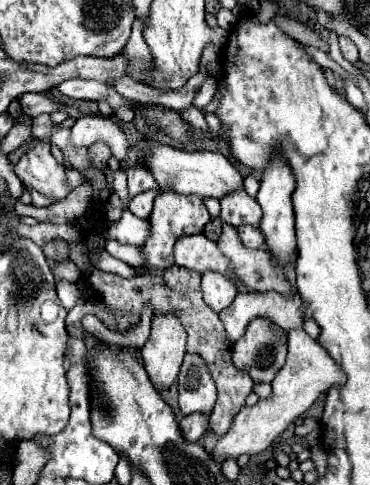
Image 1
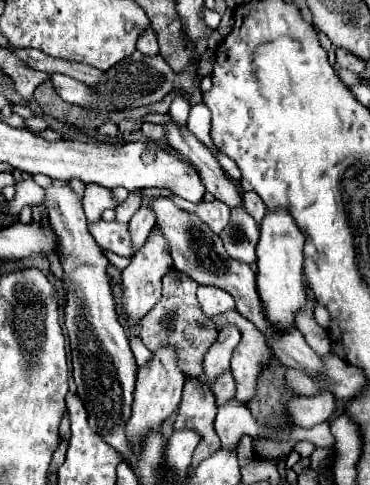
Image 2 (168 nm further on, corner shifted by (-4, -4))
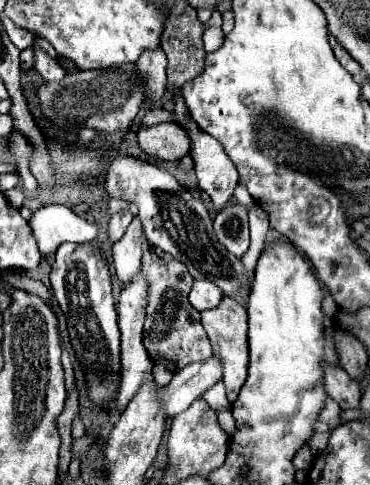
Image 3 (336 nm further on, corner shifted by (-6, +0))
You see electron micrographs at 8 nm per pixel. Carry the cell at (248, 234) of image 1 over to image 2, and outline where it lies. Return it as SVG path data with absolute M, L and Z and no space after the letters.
M232 208L230 222L220 232L226 252L240 262L252 264L252 262L256 262L254 248L256 248L258 236L260 236L260 230L258 230L256 222L252 220L252 216L248 216L244 212L244 208Z

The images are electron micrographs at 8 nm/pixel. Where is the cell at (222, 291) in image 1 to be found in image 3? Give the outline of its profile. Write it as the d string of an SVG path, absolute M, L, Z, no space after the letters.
M196 280L190 290L190 304L202 312L208 308L216 308L222 296L224 292L216 284L210 284L210 280Z

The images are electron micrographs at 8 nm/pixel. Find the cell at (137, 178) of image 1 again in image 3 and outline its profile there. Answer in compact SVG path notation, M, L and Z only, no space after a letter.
M120 210L120 212L112 214L110 224L108 224L108 236L110 236L110 242L116 242L116 240L122 238L122 234L126 232L128 224L132 222L132 218L134 218L134 216L132 216L132 212L128 212L128 210Z

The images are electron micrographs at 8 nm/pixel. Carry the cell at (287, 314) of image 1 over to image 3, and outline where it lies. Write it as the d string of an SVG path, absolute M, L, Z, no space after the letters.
M210 358L206 362L194 362L178 370L172 382L162 388L162 404L168 418L184 412L196 398L200 398L208 388L222 380L222 360Z

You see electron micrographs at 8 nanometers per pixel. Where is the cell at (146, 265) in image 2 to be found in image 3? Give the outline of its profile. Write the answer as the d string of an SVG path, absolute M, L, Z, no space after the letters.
M142 270L138 272L138 276L134 276L134 280L130 280L130 284L126 284L126 288L122 288L120 298L118 298L118 326L122 332L122 380L120 380L120 390L118 390L118 398L114 402L114 410L122 412L128 402L134 398L134 394L138 392L140 384L152 374L152 366L154 362L150 360L144 344L142 344L142 324L146 320L146 304L148 304L148 284L146 284L146 276L142 276Z

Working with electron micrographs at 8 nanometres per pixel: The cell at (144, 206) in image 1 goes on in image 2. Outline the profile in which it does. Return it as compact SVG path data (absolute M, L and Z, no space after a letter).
M148 206L140 208L132 216L128 226L130 226L130 242L132 242L134 252L138 252L146 244L146 238L150 236L154 224L156 224L156 216L152 216L152 212L148 212Z

